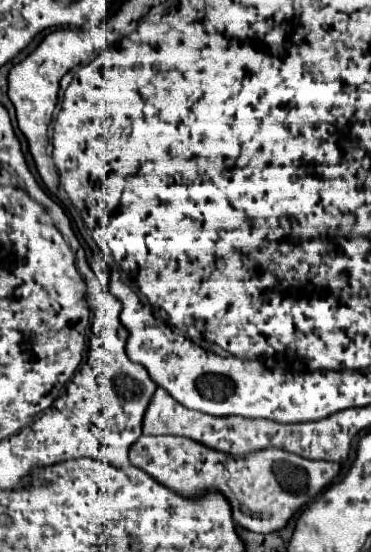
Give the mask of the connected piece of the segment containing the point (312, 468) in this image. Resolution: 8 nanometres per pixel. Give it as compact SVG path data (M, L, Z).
M141 436L137 442L131 444L129 460L133 466L151 474L157 482L169 486L171 490L183 496L201 496L205 490L219 490L231 502L233 520L239 526L257 534L271 534L275 530L281 530L301 506L311 502L325 486L333 482L333 478L339 474L339 468L341 468L337 462L307 460L303 456L297 456L293 452L287 452L275 446L253 450L245 456L233 456L233 454L213 450L203 442L185 438L185 436Z

